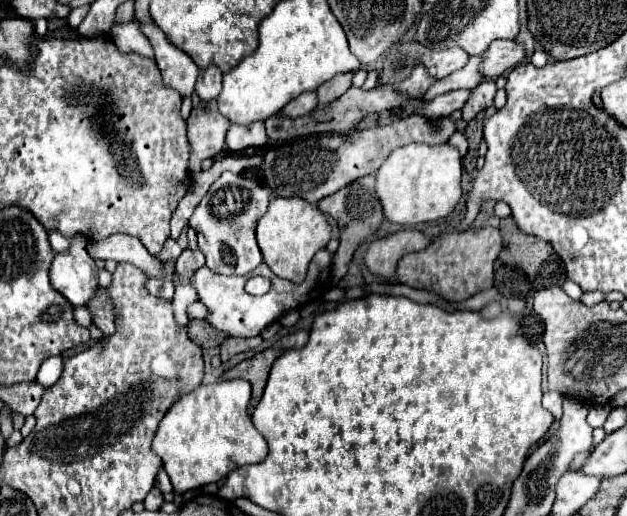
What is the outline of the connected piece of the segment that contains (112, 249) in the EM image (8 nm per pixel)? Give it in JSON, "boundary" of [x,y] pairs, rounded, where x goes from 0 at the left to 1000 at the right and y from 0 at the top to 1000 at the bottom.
{"boundary":[[[179,455],[166,467],[144,467],[137,483],[147,502],[207,510],[226,521],[236,537],[262,537],[262,514],[230,483],[223,463],[211,455]]]}

